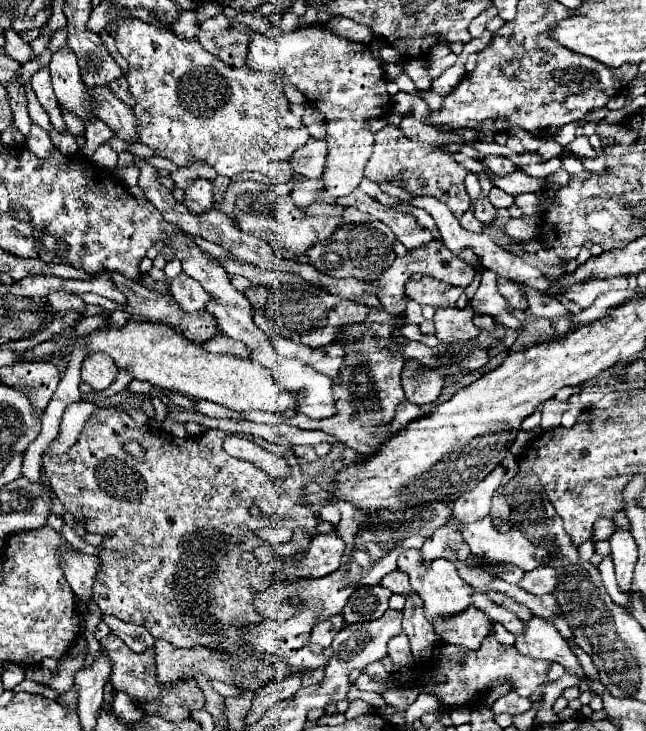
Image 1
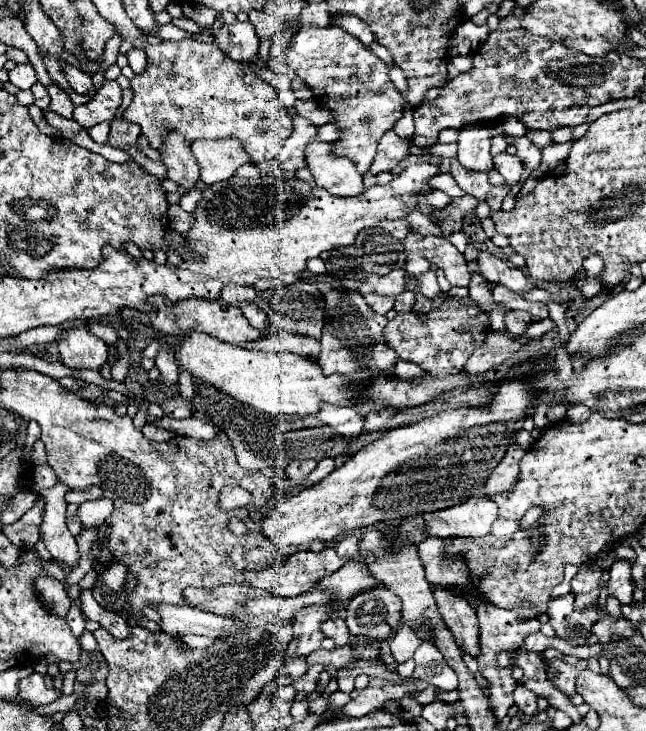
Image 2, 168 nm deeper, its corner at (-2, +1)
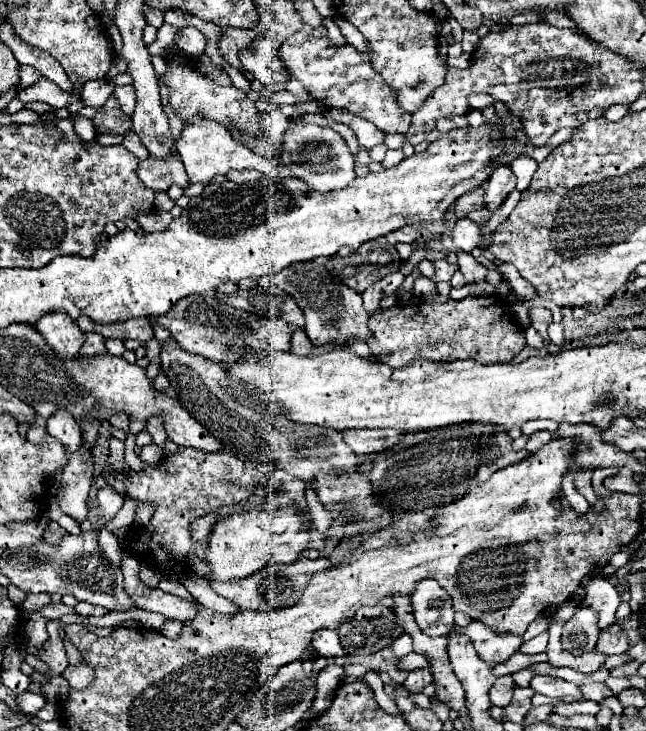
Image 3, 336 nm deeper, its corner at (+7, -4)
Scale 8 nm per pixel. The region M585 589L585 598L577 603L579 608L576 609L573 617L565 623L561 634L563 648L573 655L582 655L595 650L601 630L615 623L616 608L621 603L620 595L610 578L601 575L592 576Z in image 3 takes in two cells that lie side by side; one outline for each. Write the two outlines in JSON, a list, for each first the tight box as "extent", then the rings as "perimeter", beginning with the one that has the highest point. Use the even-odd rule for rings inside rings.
[{"extent":[579,575,621,630],"perimeter":[[[601,575],[592,576],[586,585],[586,596],[580,602],[579,607],[593,609],[598,616],[597,627],[600,630],[615,623],[616,608],[621,603],[621,598],[614,588],[612,579]]]},{"extent":[561,607,601,655],"perimeter":[[[579,607],[565,623],[561,644],[573,655],[582,655],[595,650],[601,630],[597,627],[598,616],[593,609]]]}]

